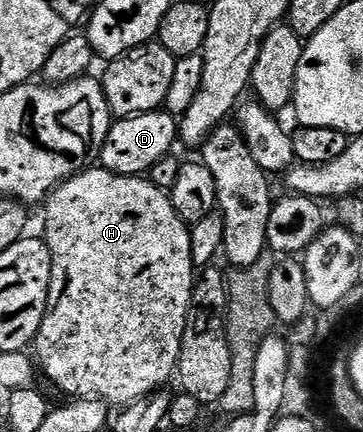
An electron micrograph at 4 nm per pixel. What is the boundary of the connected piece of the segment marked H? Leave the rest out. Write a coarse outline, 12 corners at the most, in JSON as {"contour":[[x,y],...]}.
{"contour":[[92,165],[45,200],[38,366],[130,405],[176,374],[191,227]]}

